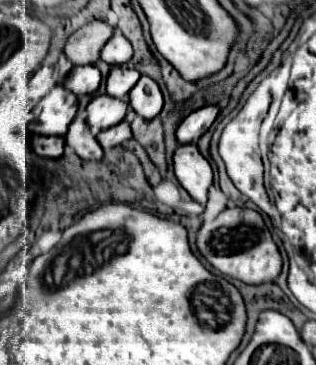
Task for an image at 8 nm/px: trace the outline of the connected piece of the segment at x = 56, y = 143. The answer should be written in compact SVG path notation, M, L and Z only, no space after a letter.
M32 135L30 147L34 153L42 157L60 157L64 153L64 137L46 137L46 135Z

